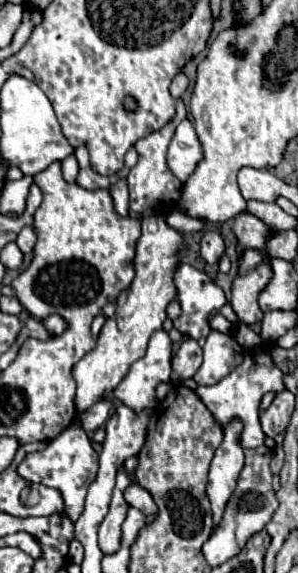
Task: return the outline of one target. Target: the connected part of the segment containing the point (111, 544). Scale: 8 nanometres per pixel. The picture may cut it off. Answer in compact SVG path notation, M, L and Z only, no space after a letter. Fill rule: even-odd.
M131 457L125 461L125 467L119 469L117 473L117 483L113 489L113 499L109 505L109 513L105 515L101 527L99 527L99 547L105 555L117 553L119 545L121 545L121 525L127 517L127 501L123 499L123 491L129 487L131 479L127 475L127 471L135 471L137 467L137 457Z

